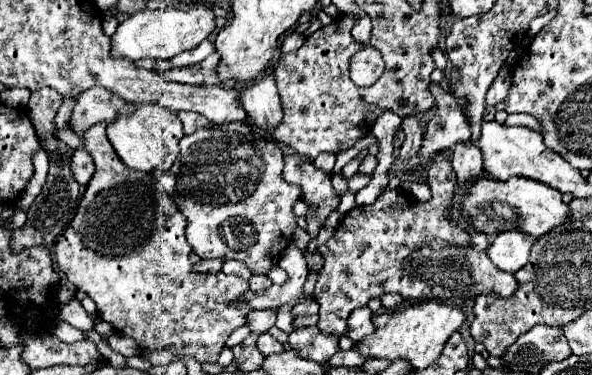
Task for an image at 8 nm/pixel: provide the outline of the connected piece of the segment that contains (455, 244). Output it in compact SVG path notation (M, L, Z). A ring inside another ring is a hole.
M438 159L414 171L416 179L430 187L430 201L422 203L402 187L386 191L372 205L348 211L336 225L334 235L318 247L324 265L314 295L320 303L318 327L322 333L344 335L346 317L384 293L400 293L408 303L438 299L458 307L460 297L472 299L492 293L508 299L518 291L516 277L498 271L484 251L472 247L472 231L452 219L456 211L456 177L450 161Z

